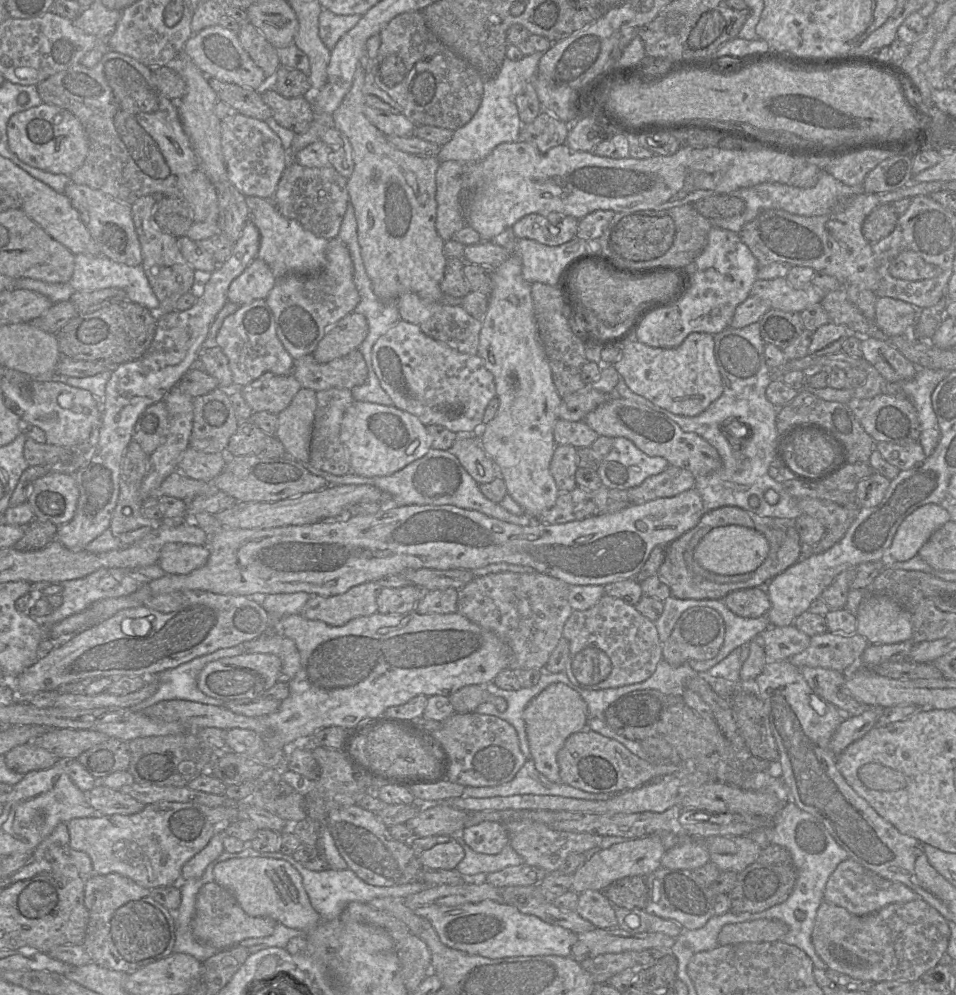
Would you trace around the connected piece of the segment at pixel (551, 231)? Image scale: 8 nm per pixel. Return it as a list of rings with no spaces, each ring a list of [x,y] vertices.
[[[531,213],[518,220],[510,229],[515,239],[527,238],[547,246],[559,246],[576,236],[579,220],[565,216],[557,225],[538,213]]]

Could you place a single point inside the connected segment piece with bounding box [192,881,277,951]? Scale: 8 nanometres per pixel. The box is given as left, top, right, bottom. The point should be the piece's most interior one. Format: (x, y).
(219, 922)

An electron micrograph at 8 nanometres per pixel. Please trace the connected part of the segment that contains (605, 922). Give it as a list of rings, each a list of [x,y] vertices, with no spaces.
[[[586,890],[581,892],[578,895],[575,911],[582,918],[591,922],[595,928],[618,928],[612,905],[602,891]]]

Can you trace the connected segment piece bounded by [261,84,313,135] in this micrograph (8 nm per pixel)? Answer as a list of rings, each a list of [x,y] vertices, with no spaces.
[[[267,85],[267,89],[262,92],[263,101],[271,108],[272,117],[283,128],[289,129],[296,135],[304,133],[313,120],[313,109],[311,105],[311,96],[286,98],[276,92],[272,87]]]

